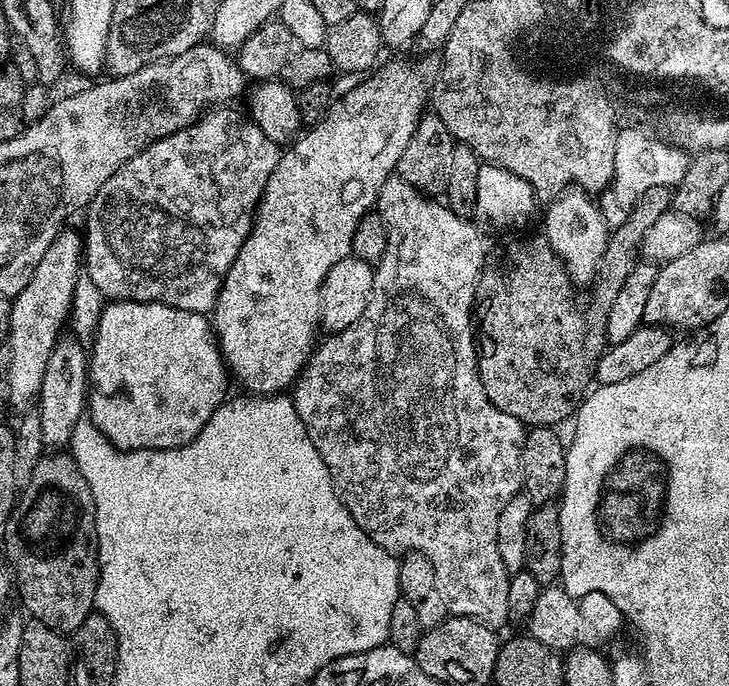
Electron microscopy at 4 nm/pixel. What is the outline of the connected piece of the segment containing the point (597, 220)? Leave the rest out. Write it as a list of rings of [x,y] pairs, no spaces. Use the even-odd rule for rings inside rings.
[[[565,190],[547,205],[542,234],[548,239],[552,253],[563,262],[569,277],[577,285],[593,283],[600,259],[608,249],[610,224],[604,221],[600,208],[593,197],[583,190]],[[580,283],[580,284],[579,284]]]

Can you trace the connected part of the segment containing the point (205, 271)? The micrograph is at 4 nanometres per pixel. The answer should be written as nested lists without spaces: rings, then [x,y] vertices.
[[[212,110],[201,115],[199,120],[195,120],[190,126],[178,130],[161,140],[155,140],[150,146],[146,146],[130,162],[126,162],[117,172],[110,174],[106,182],[102,182],[102,190],[94,194],[94,198],[89,202],[86,215],[88,215],[88,236],[83,237],[84,258],[82,261],[86,273],[94,280],[94,286],[109,301],[113,300],[137,300],[147,304],[165,304],[174,306],[178,310],[190,310],[191,312],[211,313],[216,307],[216,299],[222,290],[222,282],[234,262],[238,258],[238,250],[246,242],[246,238],[252,232],[254,223],[254,213],[256,205],[260,202],[260,196],[264,193],[266,182],[270,174],[274,174],[274,166],[278,166],[282,155],[281,145],[270,142],[266,134],[251,119],[239,116],[232,110]]]

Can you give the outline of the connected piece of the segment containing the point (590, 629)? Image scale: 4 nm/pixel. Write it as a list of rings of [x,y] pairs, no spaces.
[[[562,586],[541,587],[538,602],[534,602],[534,610],[526,621],[527,635],[534,637],[542,646],[550,646],[557,650],[571,650],[581,646],[596,648],[604,646],[611,636],[620,632],[622,617],[618,606],[606,598],[606,594],[591,592],[582,597],[571,596]]]

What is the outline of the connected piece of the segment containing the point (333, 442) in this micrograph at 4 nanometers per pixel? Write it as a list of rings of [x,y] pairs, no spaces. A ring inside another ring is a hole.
[[[398,174],[386,178],[382,190],[376,196],[376,204],[388,231],[388,245],[383,258],[374,268],[374,286],[370,302],[366,310],[362,310],[362,318],[358,318],[358,322],[354,322],[346,330],[329,335],[329,340],[325,344],[323,341],[313,351],[312,357],[300,372],[300,377],[290,389],[290,399],[298,410],[298,418],[302,418],[306,426],[306,434],[310,434],[310,442],[314,442],[314,450],[322,454],[330,470],[330,478],[338,498],[346,506],[346,510],[350,510],[357,526],[374,543],[390,553],[425,556],[434,566],[437,578],[446,589],[448,611],[451,615],[469,616],[472,620],[480,620],[489,626],[507,625],[509,618],[506,597],[510,594],[510,574],[506,566],[502,566],[502,554],[498,554],[496,531],[498,514],[502,514],[510,498],[521,495],[524,487],[522,446],[526,426],[518,418],[498,410],[498,406],[494,406],[494,402],[486,398],[486,390],[480,381],[480,371],[476,369],[478,340],[474,335],[474,305],[476,283],[480,281],[480,271],[486,263],[485,233],[477,228],[471,219],[456,216],[448,208],[447,203],[425,196]]]

